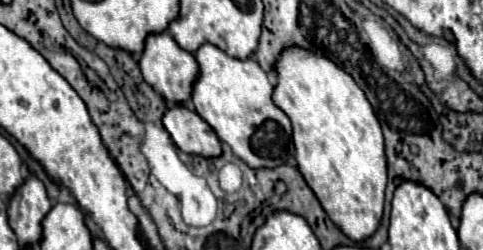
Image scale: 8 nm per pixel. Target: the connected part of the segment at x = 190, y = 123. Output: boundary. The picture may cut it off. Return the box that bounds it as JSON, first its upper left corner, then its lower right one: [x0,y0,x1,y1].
[163,105,221,157]

